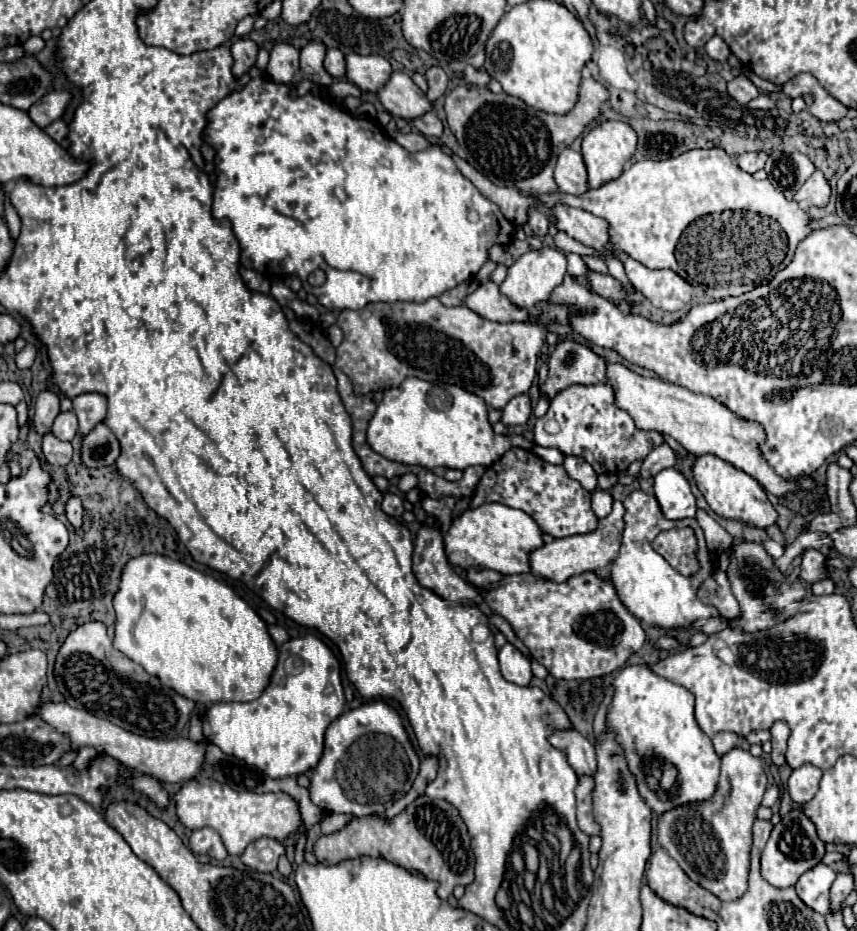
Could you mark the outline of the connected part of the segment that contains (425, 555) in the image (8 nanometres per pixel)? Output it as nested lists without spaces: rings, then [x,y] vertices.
[[[422,527],[418,531],[416,543],[414,543],[414,575],[420,581],[420,585],[424,585],[426,589],[432,589],[434,593],[438,593],[440,597],[444,597],[450,603],[458,603],[458,601],[470,601],[472,605],[476,605],[476,597],[480,595],[476,587],[472,587],[470,583],[466,583],[448,563],[446,553],[444,553],[444,541],[442,541],[442,533],[438,529],[428,529]]]

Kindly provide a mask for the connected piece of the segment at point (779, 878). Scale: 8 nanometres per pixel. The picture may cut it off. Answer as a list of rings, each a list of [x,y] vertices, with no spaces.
[[[790,811],[774,827],[774,831],[772,831],[772,835],[764,847],[762,877],[778,889],[792,887],[792,885],[796,885],[800,875],[804,875],[806,871],[810,871],[812,867],[816,867],[822,861],[824,853],[826,853],[824,843],[818,839],[816,827],[812,825],[812,821],[802,811]]]

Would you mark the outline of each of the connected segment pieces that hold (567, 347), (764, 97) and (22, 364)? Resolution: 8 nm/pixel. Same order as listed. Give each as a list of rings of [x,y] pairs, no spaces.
[[[564,339],[556,345],[548,359],[548,377],[540,385],[540,393],[554,399],[562,389],[582,383],[600,383],[606,377],[606,361],[590,347]]]
[[[760,93],[756,99],[752,99],[748,103],[750,109],[774,109],[776,107],[776,101],[768,95],[768,93]]]
[[[28,343],[28,345],[16,355],[16,365],[18,365],[20,369],[30,369],[32,363],[34,363],[34,359],[36,359],[36,347]]]

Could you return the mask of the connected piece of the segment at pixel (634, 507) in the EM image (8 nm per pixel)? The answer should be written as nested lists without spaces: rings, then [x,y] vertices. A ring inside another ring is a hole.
[[[632,491],[632,495],[628,495],[624,499],[624,507],[626,507],[626,513],[624,513],[626,527],[624,527],[618,557],[612,565],[612,581],[620,593],[620,599],[628,607],[628,611],[640,623],[644,623],[648,627],[664,629],[668,633],[690,631],[696,621],[708,619],[708,617],[718,617],[718,609],[714,609],[712,605],[700,603],[698,595],[696,595],[698,579],[704,579],[708,573],[712,573],[710,553],[706,549],[704,533],[702,533],[700,525],[696,523],[696,519],[678,519],[678,521],[666,519],[662,515],[662,509],[658,507],[658,501],[654,499],[654,495],[646,495],[644,491]],[[674,527],[692,527],[694,529],[694,535],[698,541],[696,559],[700,561],[700,571],[698,571],[698,575],[694,575],[694,579],[684,577],[678,571],[674,571],[674,567],[668,561],[664,561],[664,557],[658,555],[650,545],[660,531],[668,531]]]

